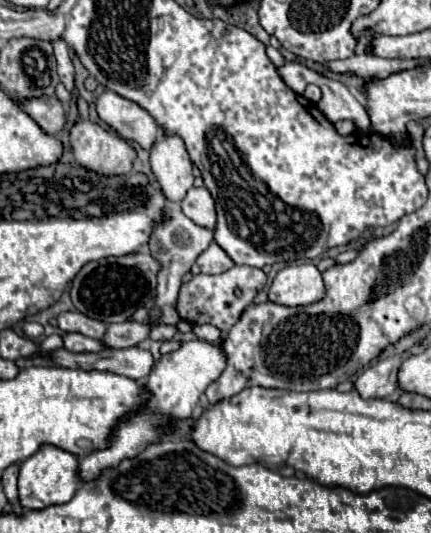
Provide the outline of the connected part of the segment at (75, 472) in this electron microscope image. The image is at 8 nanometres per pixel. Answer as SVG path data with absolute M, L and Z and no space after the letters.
M41 445L35 455L25 459L21 463L19 471L19 503L23 509L45 509L47 505L59 505L67 503L75 491L79 489L77 485L81 483L79 479L79 459L63 451L55 445Z

